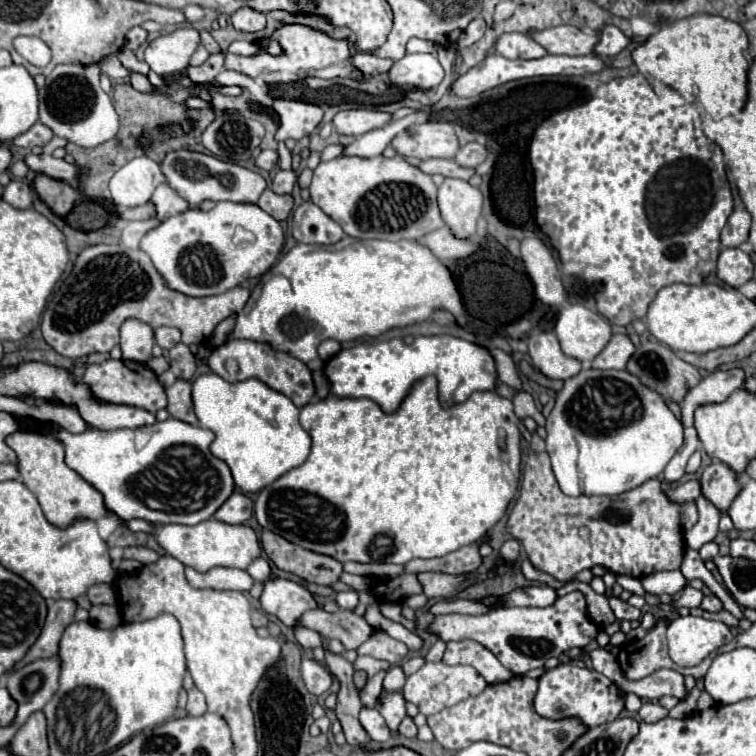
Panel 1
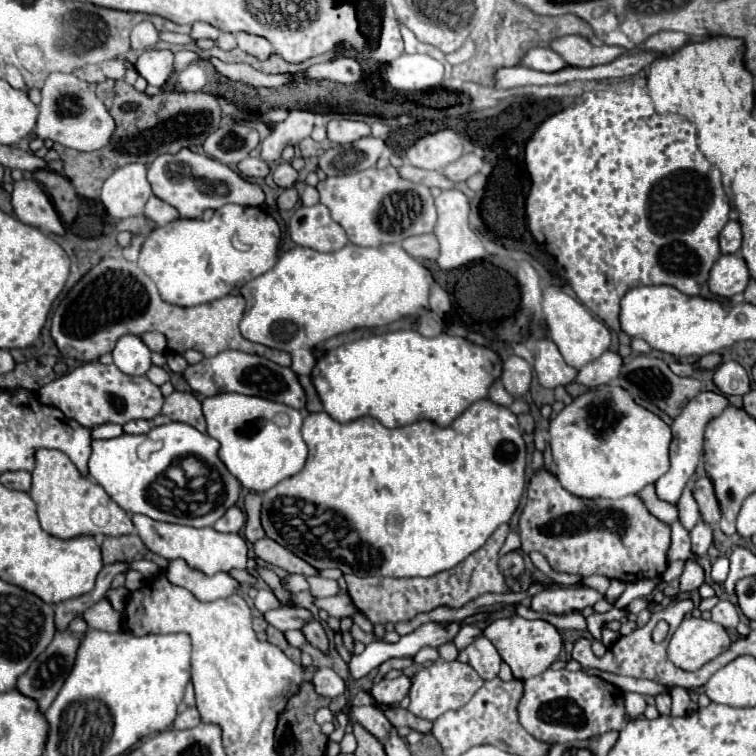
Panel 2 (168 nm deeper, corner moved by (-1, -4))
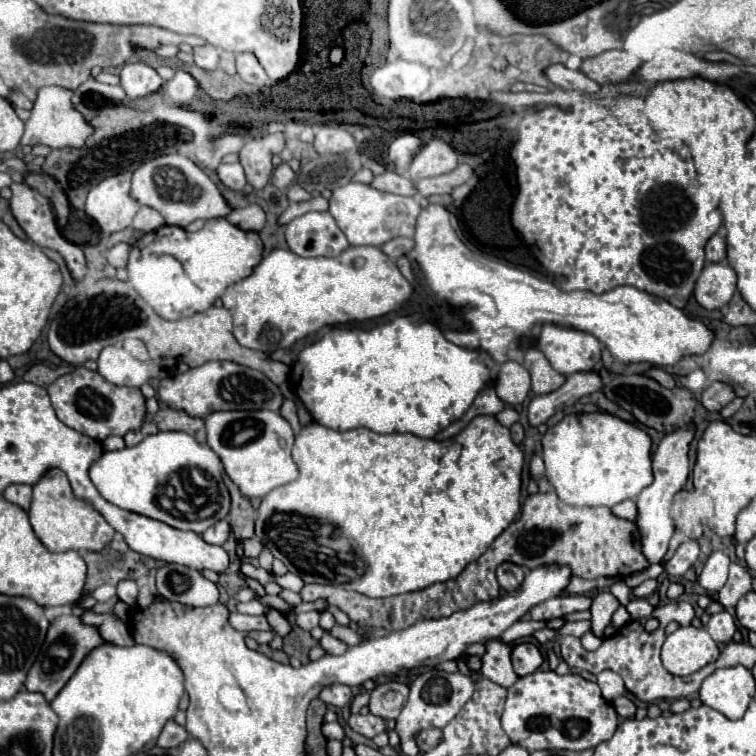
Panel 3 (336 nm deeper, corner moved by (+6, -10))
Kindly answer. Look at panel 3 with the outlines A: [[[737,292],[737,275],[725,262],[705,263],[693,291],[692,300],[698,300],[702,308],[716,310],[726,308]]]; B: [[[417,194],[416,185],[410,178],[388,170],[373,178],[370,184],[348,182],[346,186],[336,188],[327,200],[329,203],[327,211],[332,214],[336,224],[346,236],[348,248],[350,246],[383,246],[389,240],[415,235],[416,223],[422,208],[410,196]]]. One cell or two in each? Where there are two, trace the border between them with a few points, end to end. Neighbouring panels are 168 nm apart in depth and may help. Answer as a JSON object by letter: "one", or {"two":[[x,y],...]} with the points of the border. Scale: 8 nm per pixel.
{"A":"one","B":{"two":[[370,185],[381,191],[390,191],[409,196]]}}

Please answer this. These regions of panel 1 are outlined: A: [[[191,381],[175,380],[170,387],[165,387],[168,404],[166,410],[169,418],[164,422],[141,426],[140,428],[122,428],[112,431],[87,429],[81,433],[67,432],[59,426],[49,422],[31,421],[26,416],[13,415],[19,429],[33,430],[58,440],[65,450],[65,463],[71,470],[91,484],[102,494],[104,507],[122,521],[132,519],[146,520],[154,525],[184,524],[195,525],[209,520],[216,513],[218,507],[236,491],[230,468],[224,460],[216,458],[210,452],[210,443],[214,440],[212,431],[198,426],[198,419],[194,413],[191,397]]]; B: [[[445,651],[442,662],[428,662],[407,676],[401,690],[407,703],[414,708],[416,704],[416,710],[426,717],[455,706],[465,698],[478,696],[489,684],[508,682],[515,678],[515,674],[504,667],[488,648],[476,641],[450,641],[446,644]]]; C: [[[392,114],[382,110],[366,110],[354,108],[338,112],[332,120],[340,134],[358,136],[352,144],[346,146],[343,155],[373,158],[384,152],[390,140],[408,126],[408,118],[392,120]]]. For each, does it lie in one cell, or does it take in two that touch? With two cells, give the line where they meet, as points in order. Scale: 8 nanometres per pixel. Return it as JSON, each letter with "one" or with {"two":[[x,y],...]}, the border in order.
{"A":{"two":[[170,417],[184,421],[197,425]]},"B":{"two":[[442,662],[471,665],[488,684]]},"C":{"two":[[393,120],[382,127],[371,129],[358,136]]}}

